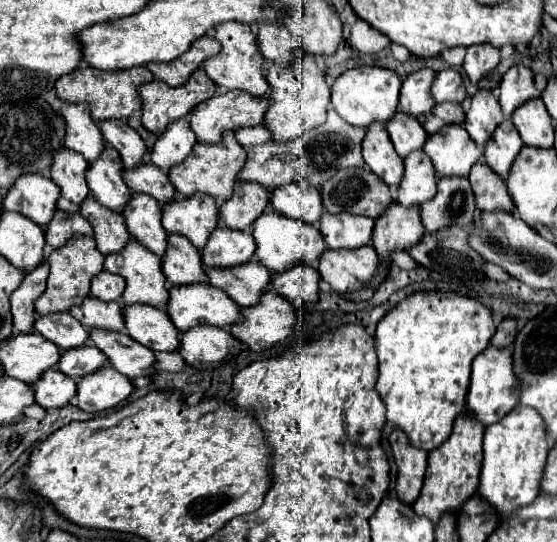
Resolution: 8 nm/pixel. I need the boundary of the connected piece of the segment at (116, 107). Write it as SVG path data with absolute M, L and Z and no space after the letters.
M91 66L73 70L65 76L61 76L55 82L55 90L57 90L57 98L63 102L87 102L91 106L91 118L95 122L105 120L103 116L129 116L133 110L141 108L141 98L137 94L137 86L151 82L151 72L145 66L135 66L135 68L127 68L127 70L113 70L113 72L105 72L105 70L97 70Z

